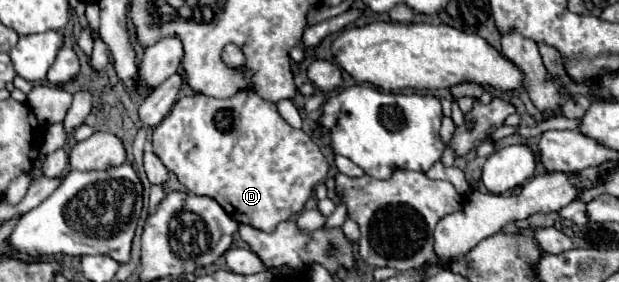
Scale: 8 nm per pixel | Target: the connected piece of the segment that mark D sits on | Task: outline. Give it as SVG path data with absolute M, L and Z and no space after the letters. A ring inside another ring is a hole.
M240 92L236 94L234 98L228 98L228 100L216 100L216 98L206 98L202 94L194 94L194 96L184 96L176 102L176 106L170 110L170 114L164 118L164 122L160 122L156 128L154 128L154 134L152 134L152 146L154 146L154 154L164 162L164 166L176 174L176 178L180 180L182 186L186 186L192 194L198 194L198 196L210 196L214 198L236 222L240 224L250 224L262 232L272 232L276 230L276 226L282 222L282 220L288 220L292 218L294 214L298 214L306 200L310 198L312 194L312 188L322 182L328 174L328 162L324 158L324 154L320 152L320 148L312 142L312 138L304 132L304 130L296 130L292 128L290 124L286 124L278 112L276 112L276 104L272 102L264 102L262 98L258 98L254 92Z

